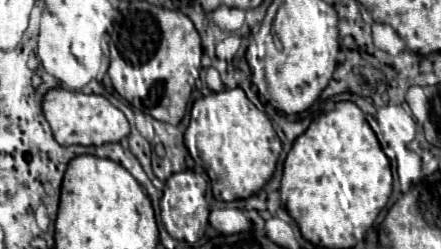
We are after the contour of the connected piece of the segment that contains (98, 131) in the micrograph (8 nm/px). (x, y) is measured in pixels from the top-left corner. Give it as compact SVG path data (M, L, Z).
M53 88L43 98L43 116L51 126L55 140L61 146L81 144L81 146L101 146L107 142L121 142L129 134L129 122L125 114L115 108L105 96L83 94L65 88Z

